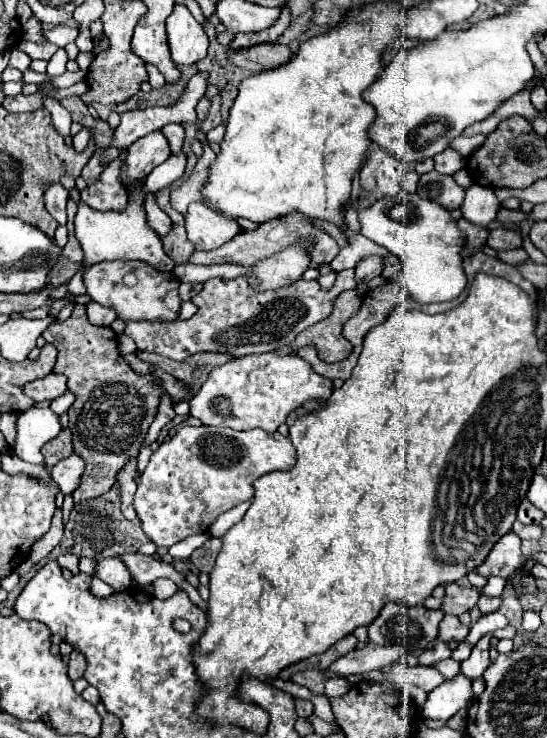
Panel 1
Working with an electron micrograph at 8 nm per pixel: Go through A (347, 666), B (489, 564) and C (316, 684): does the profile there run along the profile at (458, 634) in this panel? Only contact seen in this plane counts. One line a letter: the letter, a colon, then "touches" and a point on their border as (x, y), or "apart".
A: apart
B: apart
C: apart

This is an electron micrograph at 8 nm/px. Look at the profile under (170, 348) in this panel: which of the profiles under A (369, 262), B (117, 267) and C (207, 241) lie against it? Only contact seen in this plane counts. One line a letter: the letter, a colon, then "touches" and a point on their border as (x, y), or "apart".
A: touches (354, 276)
B: touches (153, 320)
C: apart

